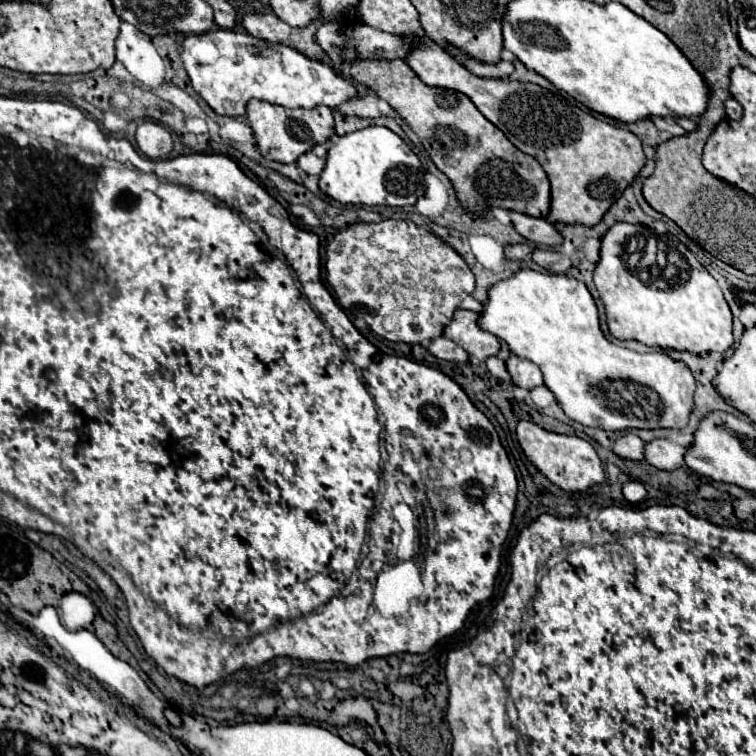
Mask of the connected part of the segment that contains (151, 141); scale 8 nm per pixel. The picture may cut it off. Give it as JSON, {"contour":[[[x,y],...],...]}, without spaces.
{"contour":[[[145,121],[137,127],[135,141],[137,141],[137,147],[141,149],[141,153],[145,153],[151,159],[163,159],[173,149],[171,133],[163,125],[153,123],[153,121]]]}

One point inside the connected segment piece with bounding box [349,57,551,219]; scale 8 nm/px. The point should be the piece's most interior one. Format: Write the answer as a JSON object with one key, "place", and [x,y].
{"place":[487,170]}

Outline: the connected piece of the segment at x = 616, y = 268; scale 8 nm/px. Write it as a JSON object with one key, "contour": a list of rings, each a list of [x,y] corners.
{"contour":[[[615,223],[601,237],[601,257],[593,271],[593,283],[599,291],[601,303],[605,305],[609,333],[615,339],[635,339],[651,347],[689,351],[697,355],[709,351],[727,351],[733,345],[731,309],[717,281],[677,237],[657,235],[645,225]]]}

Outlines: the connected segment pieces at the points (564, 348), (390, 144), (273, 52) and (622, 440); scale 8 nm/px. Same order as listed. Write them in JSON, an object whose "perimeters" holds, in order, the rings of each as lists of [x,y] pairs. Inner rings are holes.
{"perimeters":[[[[519,269],[509,279],[501,279],[493,283],[487,289],[487,301],[483,305],[483,311],[477,319],[479,327],[493,333],[497,339],[505,341],[519,359],[527,359],[539,365],[543,373],[545,387],[557,397],[557,403],[561,403],[561,409],[565,415],[581,425],[587,427],[601,427],[605,431],[625,431],[625,429],[655,429],[655,427],[669,427],[679,429],[687,425],[687,417],[693,405],[693,391],[695,391],[695,379],[693,373],[683,365],[681,361],[673,361],[665,353],[637,353],[631,349],[623,349],[615,343],[611,343],[599,329],[599,313],[595,307],[595,301],[587,287],[573,277],[567,275],[555,275],[545,271],[533,271],[533,269]],[[605,379],[631,379],[639,385],[649,387],[657,393],[657,403],[645,405],[645,415],[623,415],[617,411],[611,411],[605,407],[603,399],[599,395],[589,393],[589,385],[601,385]]],[[[371,125],[339,137],[327,151],[319,189],[343,205],[405,207],[415,205],[415,201],[425,193],[425,171],[417,155],[397,133],[381,125]]],[[[235,29],[187,35],[183,39],[181,59],[191,79],[191,87],[219,115],[245,115],[245,105],[253,97],[291,109],[313,109],[319,105],[335,109],[361,97],[355,85],[335,73],[329,65],[311,61],[287,45],[263,41]]],[[[623,433],[613,443],[613,453],[623,459],[643,459],[643,441],[633,433]]]]}

